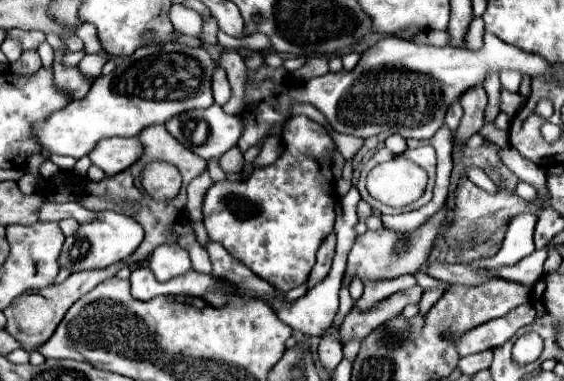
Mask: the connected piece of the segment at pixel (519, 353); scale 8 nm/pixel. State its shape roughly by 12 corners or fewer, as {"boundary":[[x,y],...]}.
{"boundary":[[527,332],[513,346],[513,360],[535,362],[543,352],[541,336]]}

